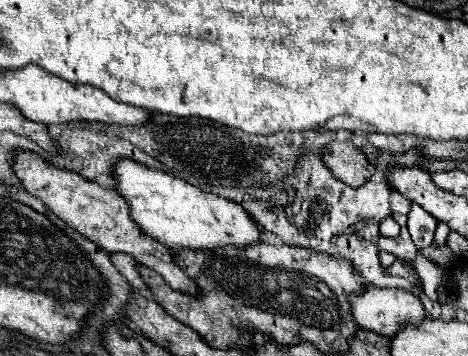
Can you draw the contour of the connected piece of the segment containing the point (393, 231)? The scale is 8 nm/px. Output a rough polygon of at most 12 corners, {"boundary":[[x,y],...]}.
{"boundary":[[389,216],[381,222],[382,236],[395,238],[399,225]]}

